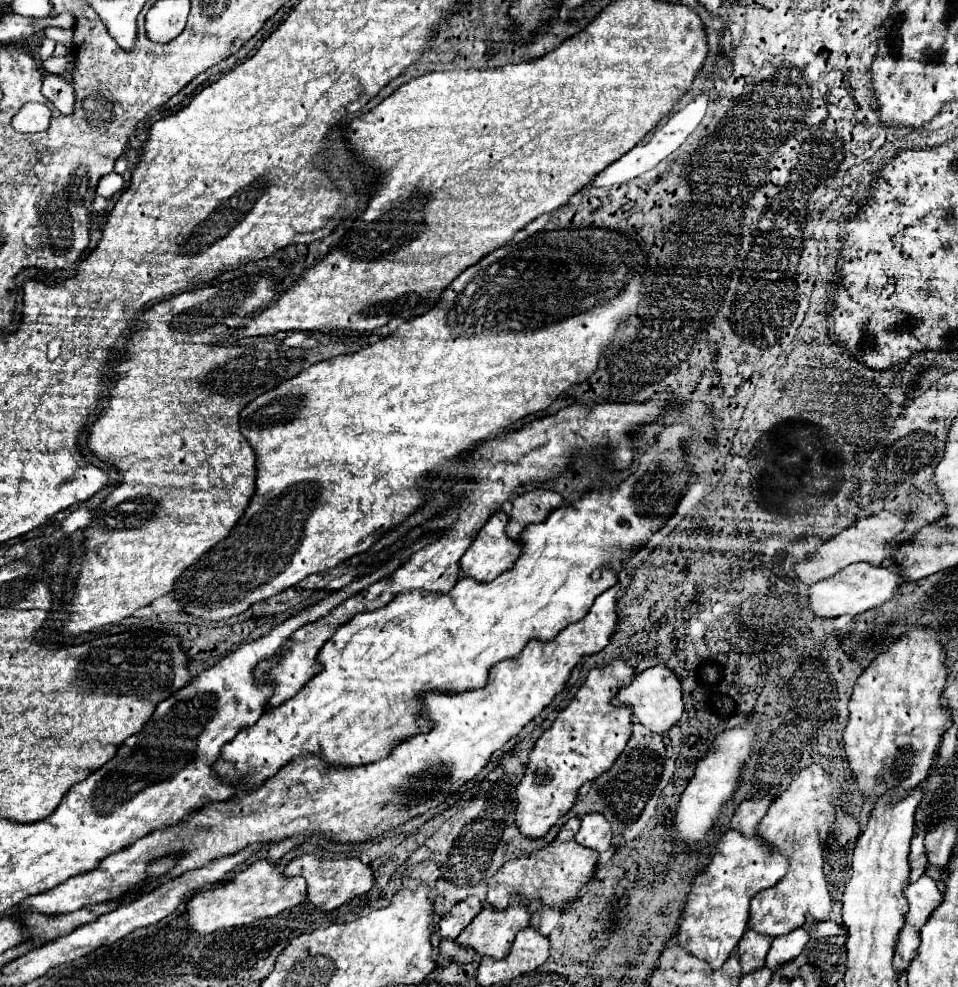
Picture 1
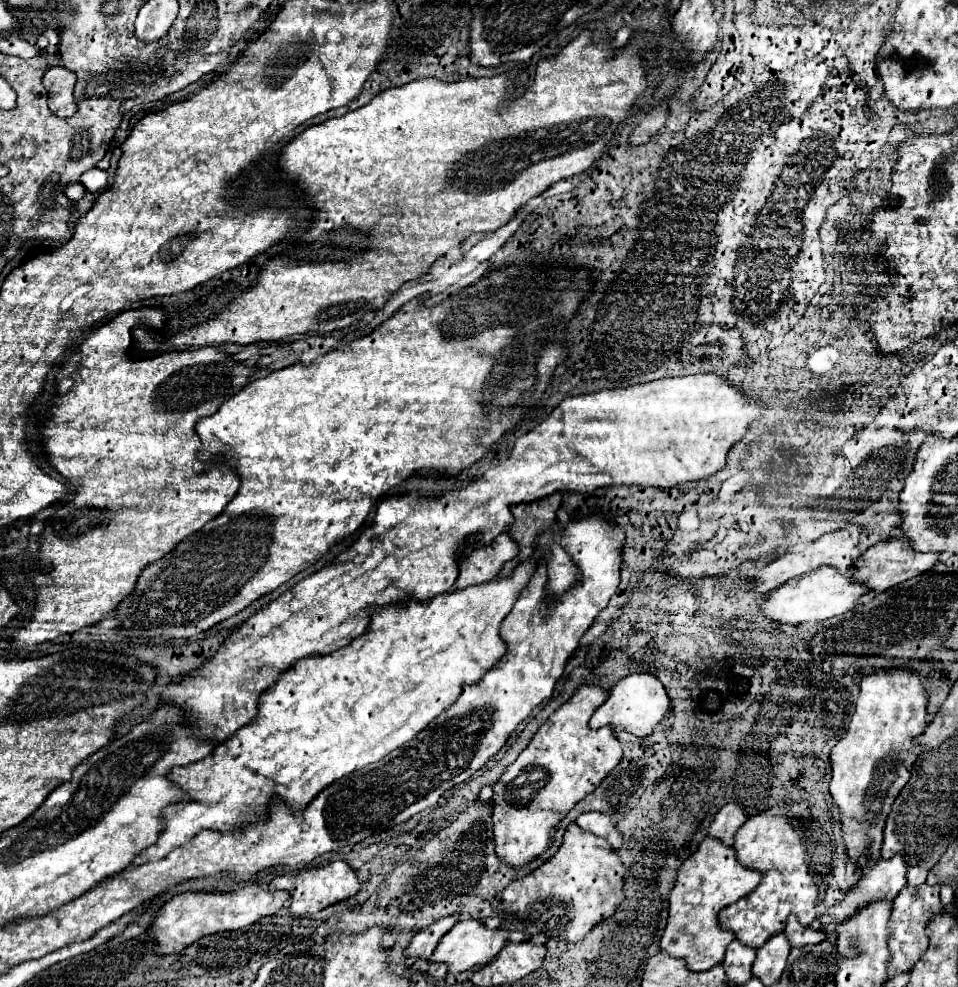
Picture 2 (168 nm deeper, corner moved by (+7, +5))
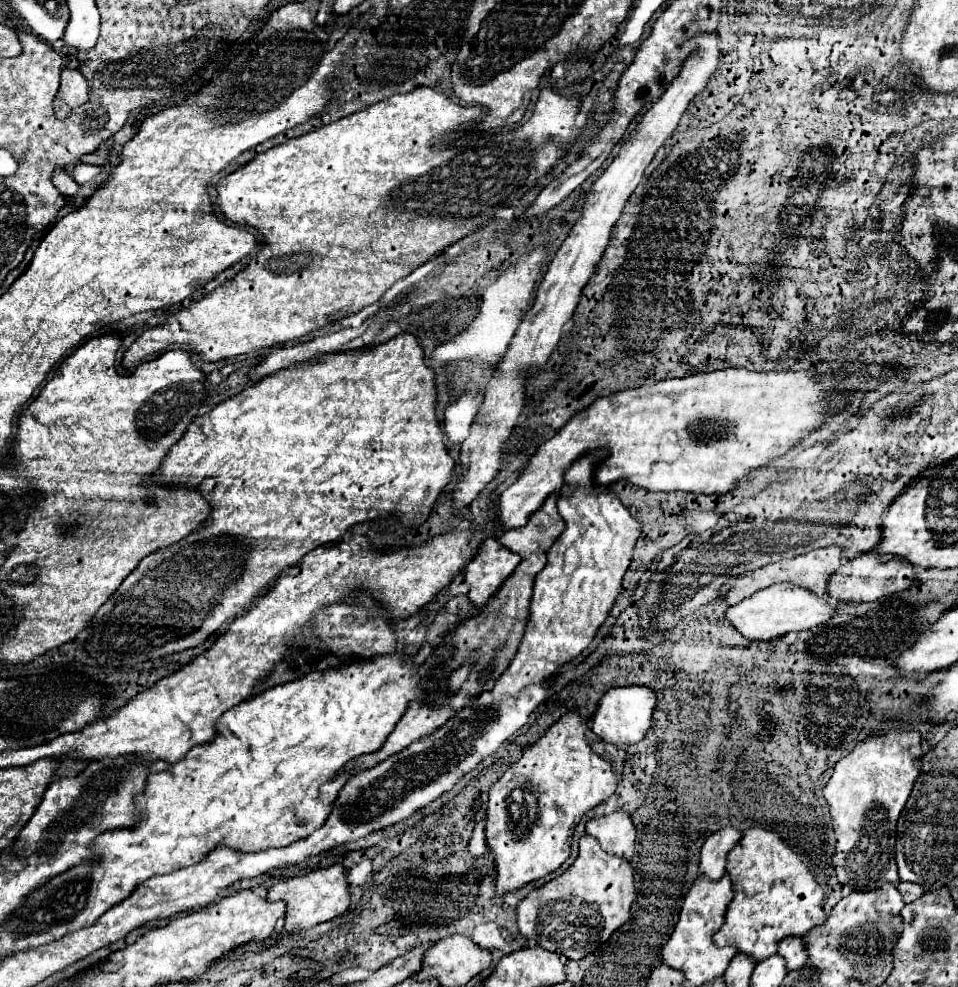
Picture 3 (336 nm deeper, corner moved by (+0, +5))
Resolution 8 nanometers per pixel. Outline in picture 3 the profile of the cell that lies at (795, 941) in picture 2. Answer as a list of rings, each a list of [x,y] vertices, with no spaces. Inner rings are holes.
[[[787,936],[779,942],[779,954],[785,958],[787,968],[795,970],[807,962],[807,948],[801,936]]]

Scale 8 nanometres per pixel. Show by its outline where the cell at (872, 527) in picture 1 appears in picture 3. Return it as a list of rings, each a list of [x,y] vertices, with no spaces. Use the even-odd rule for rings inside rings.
[[[831,544],[831,546],[825,546],[825,548],[817,548],[817,550],[811,550],[807,554],[785,558],[785,560],[781,560],[777,564],[767,564],[767,566],[755,570],[755,572],[743,574],[743,578],[727,590],[725,598],[733,606],[733,604],[739,604],[741,600],[745,600],[747,596],[755,594],[757,590],[763,590],[763,588],[767,588],[767,586],[771,586],[775,582],[795,582],[799,586],[807,586],[807,588],[815,590],[815,594],[825,594],[825,590],[829,586],[829,576],[835,574],[835,570],[843,562],[845,562],[845,558],[843,558],[843,548],[841,546]]]

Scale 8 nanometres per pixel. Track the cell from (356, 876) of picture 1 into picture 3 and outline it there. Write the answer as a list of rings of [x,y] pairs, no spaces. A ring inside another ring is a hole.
[[[333,864],[323,870],[309,872],[305,876],[293,876],[287,878],[275,886],[269,888],[267,900],[285,900],[287,912],[285,912],[285,930],[287,932],[301,932],[315,924],[333,920],[335,916],[343,914],[351,906],[351,890],[347,882],[347,870],[341,864]]]

